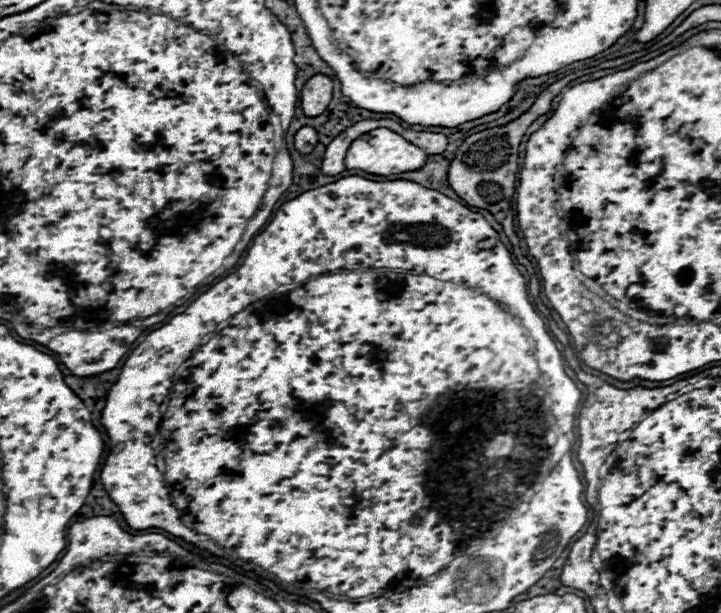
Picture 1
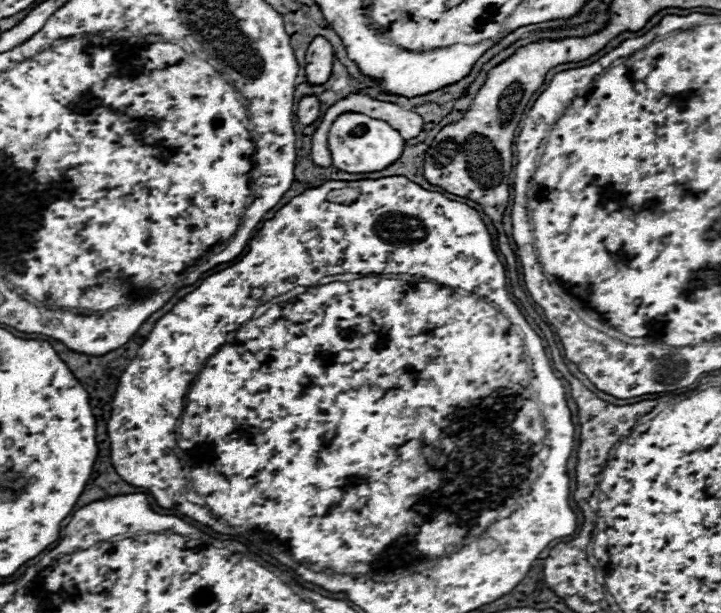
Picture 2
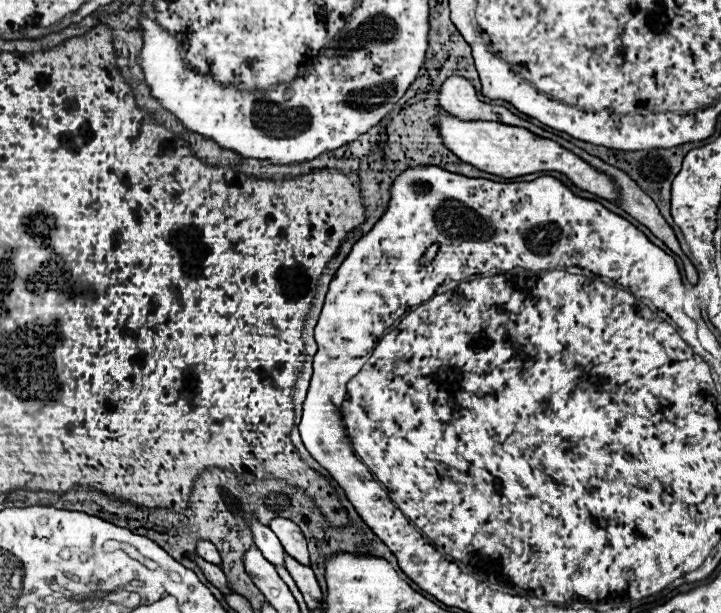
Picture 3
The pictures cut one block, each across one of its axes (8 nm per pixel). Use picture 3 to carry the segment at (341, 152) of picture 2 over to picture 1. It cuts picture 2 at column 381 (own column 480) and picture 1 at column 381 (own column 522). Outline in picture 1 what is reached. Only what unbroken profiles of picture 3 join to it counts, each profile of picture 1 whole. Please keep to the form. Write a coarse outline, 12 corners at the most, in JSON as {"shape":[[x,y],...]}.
{"shape":[[392,130],[354,140],[346,168],[390,176],[428,156]]}

